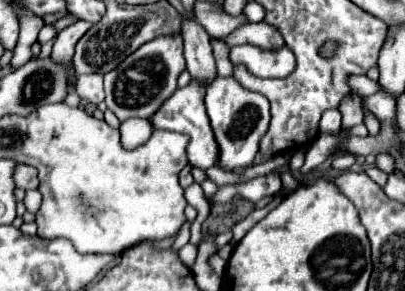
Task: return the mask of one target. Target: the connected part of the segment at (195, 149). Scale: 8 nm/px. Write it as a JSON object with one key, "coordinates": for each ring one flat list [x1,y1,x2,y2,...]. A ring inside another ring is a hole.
{"coordinates":[[191,80,189,86,179,88,169,100,165,100,165,104,157,110,157,114,151,118,153,128,161,128,161,130,171,130,171,132,179,132,189,136,189,148,187,148,187,158,191,166,197,168,211,168,217,164,219,160,219,148,215,142,215,136,211,132,211,124,205,112,205,104,203,104,203,96,205,96,205,88,201,82]]}

